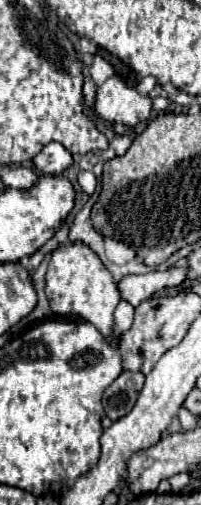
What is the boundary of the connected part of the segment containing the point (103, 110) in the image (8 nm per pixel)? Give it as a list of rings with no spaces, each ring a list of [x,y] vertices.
[[[111,76],[97,86],[93,110],[107,122],[135,126],[149,118],[151,98],[139,94],[135,88],[127,86],[121,78]]]

